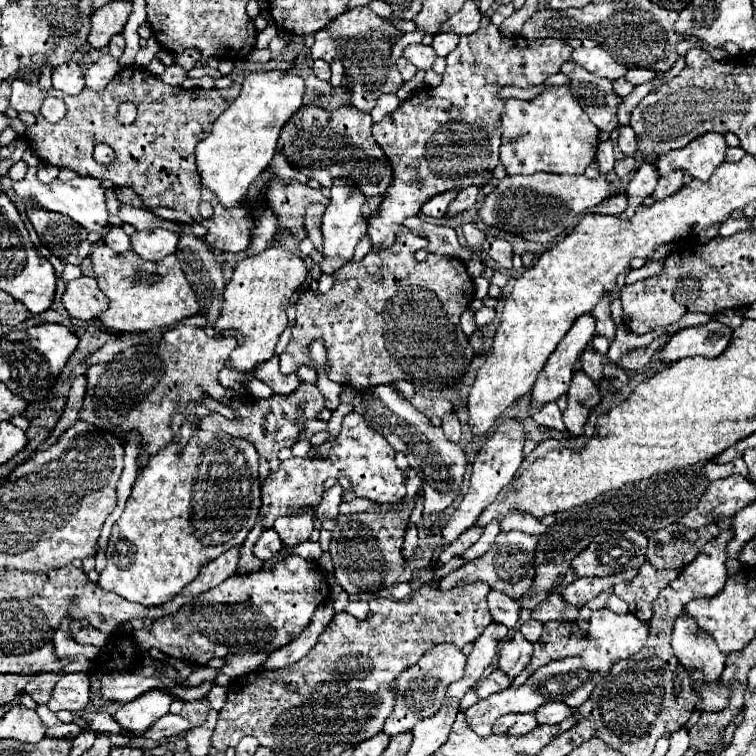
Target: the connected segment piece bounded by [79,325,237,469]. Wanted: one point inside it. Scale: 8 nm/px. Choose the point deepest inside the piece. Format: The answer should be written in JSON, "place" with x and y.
{"place":[143,386]}

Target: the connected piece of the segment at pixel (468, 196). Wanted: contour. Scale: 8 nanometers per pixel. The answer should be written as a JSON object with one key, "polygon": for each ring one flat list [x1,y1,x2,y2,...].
{"polygon":[[465,187,463,191,459,191,459,195,451,201,449,209,447,209,447,217,459,217,461,213,465,213,467,209,473,209,475,203,477,203,477,193,479,189,477,187]]}

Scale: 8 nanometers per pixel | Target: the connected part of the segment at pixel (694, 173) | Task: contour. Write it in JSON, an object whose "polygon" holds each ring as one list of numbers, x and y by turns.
{"polygon":[[703,135,693,139,687,147,679,151,669,151,667,155,659,155,655,165,659,177,669,175,671,171,685,171,693,179,707,181,711,173,725,161,725,137,723,135]]}

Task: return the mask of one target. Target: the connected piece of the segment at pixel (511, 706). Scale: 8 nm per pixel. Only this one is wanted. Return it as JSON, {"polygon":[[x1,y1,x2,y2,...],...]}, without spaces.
{"polygon":[[609,609,593,611,591,619,589,619,589,631,587,631,589,645,579,657,547,663,547,665,539,667,523,685,509,687,509,689,499,691,483,701,477,701,471,709,465,711,471,729,477,735,487,737,487,735,491,735,491,727,493,727,495,719,499,719,501,715,529,713,529,711,535,711,537,707,541,707,543,703,557,701,557,699,567,703,571,709,581,707,591,697,595,685,599,683,597,675,607,675,615,663,641,651,647,641,647,635,649,635,649,627,645,623,641,623,639,619,635,619,635,615,631,615,631,613,617,615]]}

